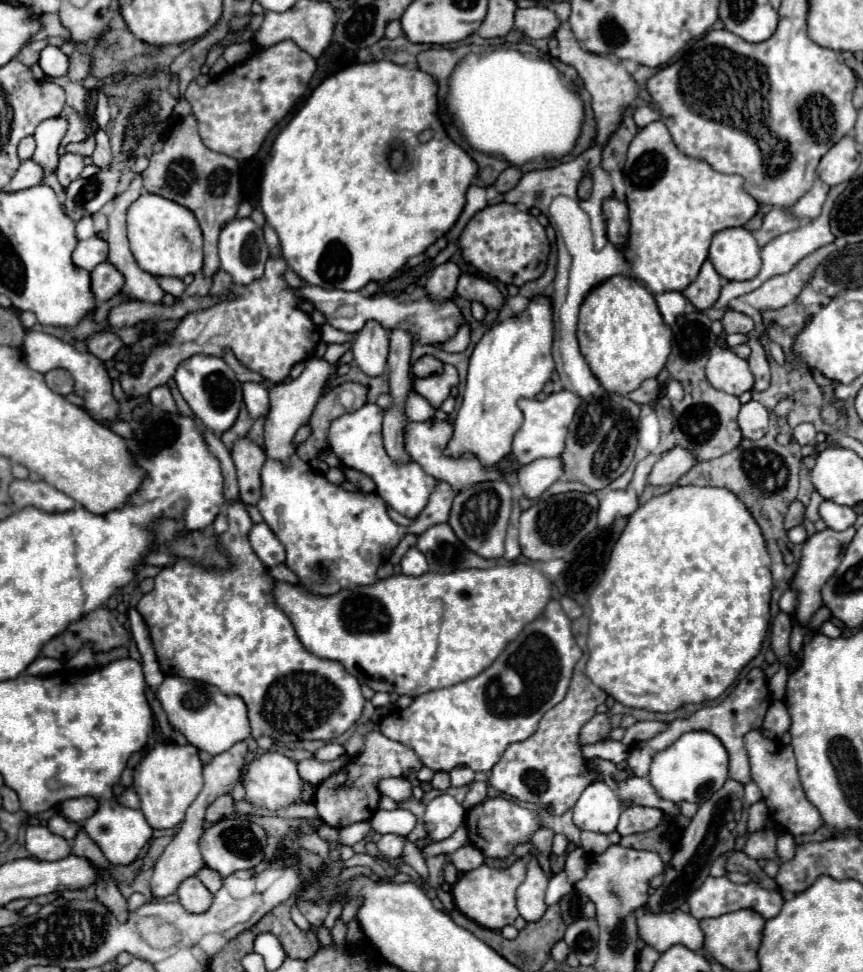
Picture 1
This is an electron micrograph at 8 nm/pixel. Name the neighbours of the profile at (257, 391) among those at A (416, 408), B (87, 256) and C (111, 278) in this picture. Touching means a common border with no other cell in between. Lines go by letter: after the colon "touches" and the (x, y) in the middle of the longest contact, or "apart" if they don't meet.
A: apart
B: apart
C: apart

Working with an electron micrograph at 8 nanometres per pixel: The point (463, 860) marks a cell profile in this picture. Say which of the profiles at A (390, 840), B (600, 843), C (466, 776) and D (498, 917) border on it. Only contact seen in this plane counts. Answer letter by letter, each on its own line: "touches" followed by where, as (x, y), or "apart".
A: apart
B: apart
C: apart
D: touches (472, 869)

